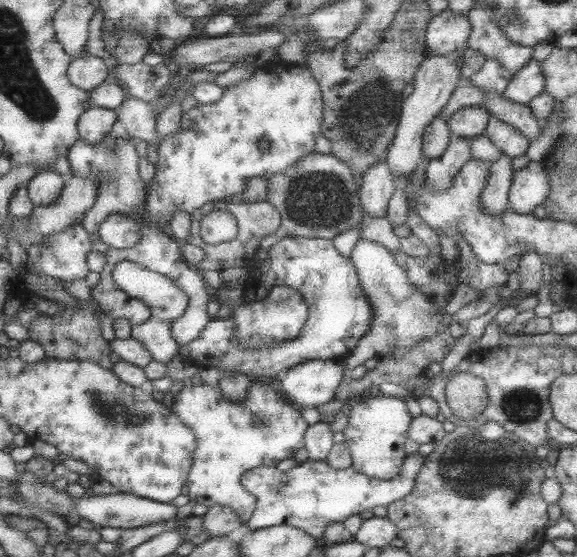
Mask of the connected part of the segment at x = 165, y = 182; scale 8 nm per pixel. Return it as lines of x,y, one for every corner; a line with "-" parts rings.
298,65
297,67
283,69
283,71
281,69
279,71
267,71
267,69
256,68
255,72
244,79
244,81
239,81
236,85
223,89
221,98
217,99
216,103
210,105
197,104
193,108
181,113
177,132
171,136
161,138
159,143
155,145
157,155
155,174
149,180
149,186
147,186
147,192
145,192
143,198
145,221
156,224
159,219
168,220
173,211
185,211
185,213
190,214
191,211
195,211
195,209
201,207
201,205
205,205
205,203
221,201
231,197
231,195
241,193
241,189
245,187
245,181
249,177
266,178
273,175
273,173
281,173
291,165
294,165
299,158
313,154
313,139
315,139
317,133
321,132
321,109
323,109
322,96
320,95
317,83
313,80
310,73
307,72
305,65

